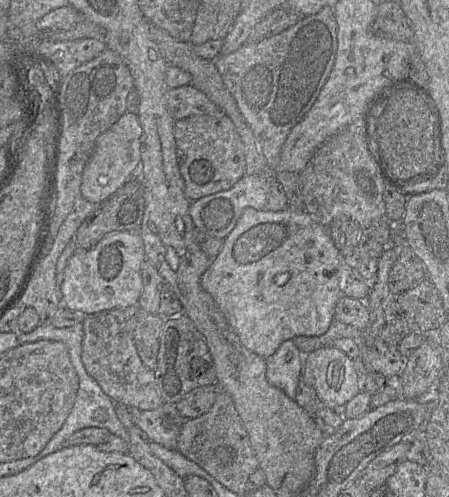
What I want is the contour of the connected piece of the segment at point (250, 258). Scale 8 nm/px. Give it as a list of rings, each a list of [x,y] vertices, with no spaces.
[[[288,206],[282,211],[273,212],[267,209],[256,210],[248,207],[243,211],[234,229],[224,239],[224,244],[219,254],[214,259],[211,259],[209,268],[201,277],[201,286],[211,295],[241,343],[250,351],[266,359],[287,339],[290,340],[296,336],[320,336],[329,329],[334,319],[336,303],[344,295],[340,289],[339,282],[342,273],[345,271],[346,261],[349,260],[336,248],[330,236],[329,228],[316,222],[304,209],[295,210]]]

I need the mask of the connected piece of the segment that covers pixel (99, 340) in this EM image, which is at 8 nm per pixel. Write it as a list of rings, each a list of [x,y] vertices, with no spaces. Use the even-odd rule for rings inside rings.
[[[128,307],[86,315],[81,360],[87,373],[114,403],[127,408],[154,410],[163,404],[163,400],[154,372],[144,366],[137,353],[132,331],[134,314],[135,307]]]

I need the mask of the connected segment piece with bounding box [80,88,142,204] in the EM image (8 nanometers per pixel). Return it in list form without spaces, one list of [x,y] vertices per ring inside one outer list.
[[[133,88],[126,99],[126,112],[96,140],[86,163],[80,184],[80,195],[89,202],[100,204],[114,194],[127,180],[140,161],[142,128],[137,116],[139,95]]]

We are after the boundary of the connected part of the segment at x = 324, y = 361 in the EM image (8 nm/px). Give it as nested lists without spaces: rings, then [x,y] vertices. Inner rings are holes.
[[[332,345],[304,355],[300,379],[315,390],[324,406],[337,411],[362,390],[362,378],[357,371],[356,361]]]

